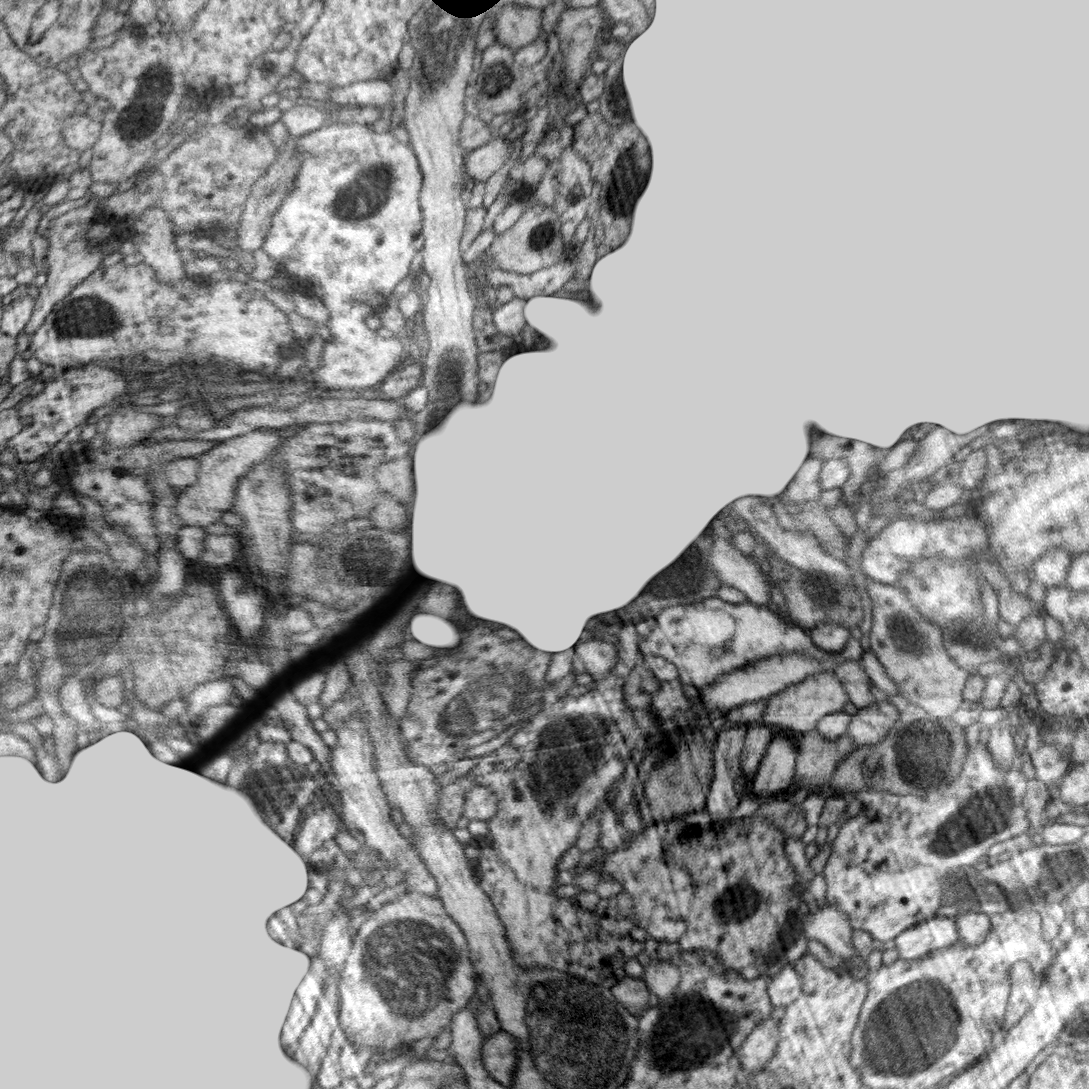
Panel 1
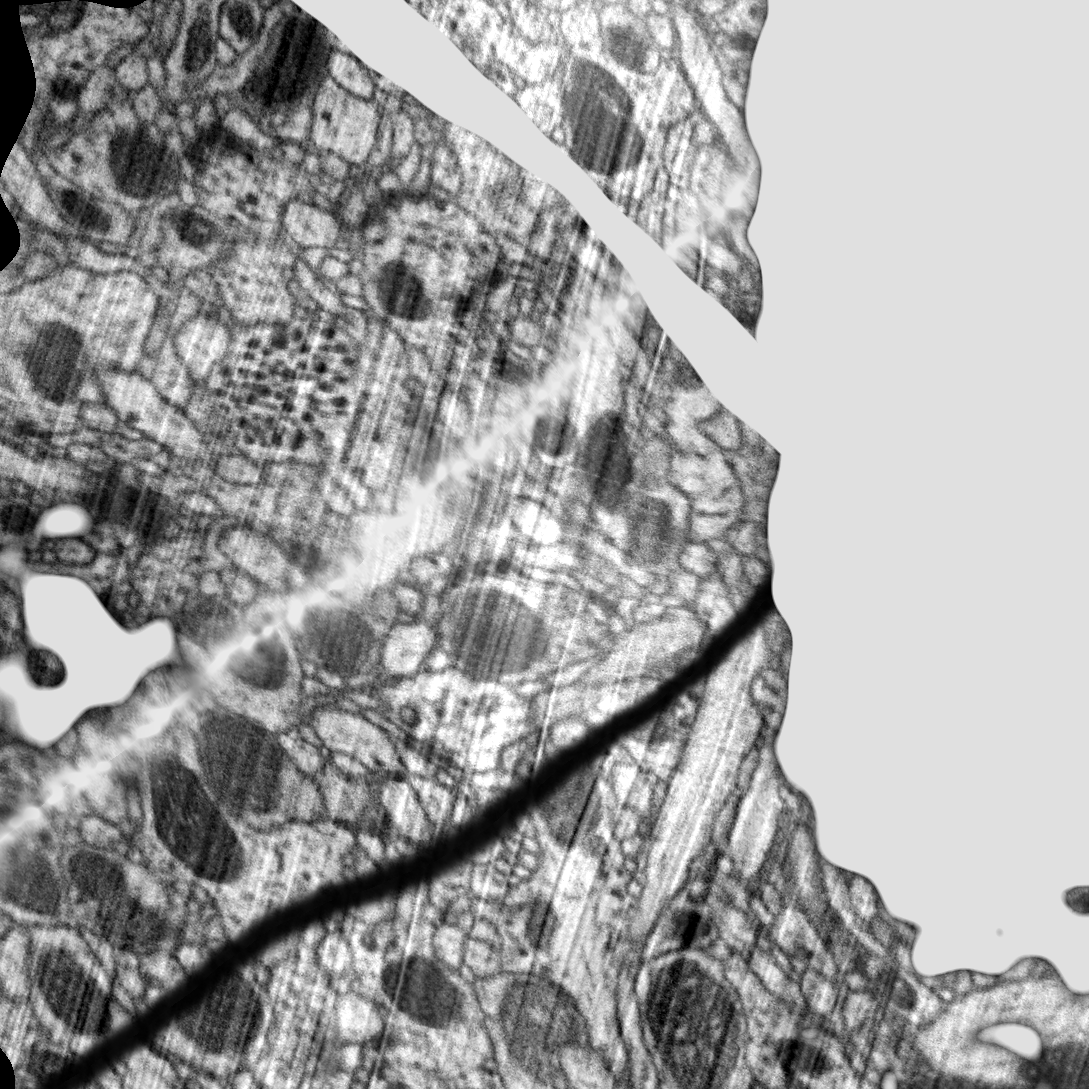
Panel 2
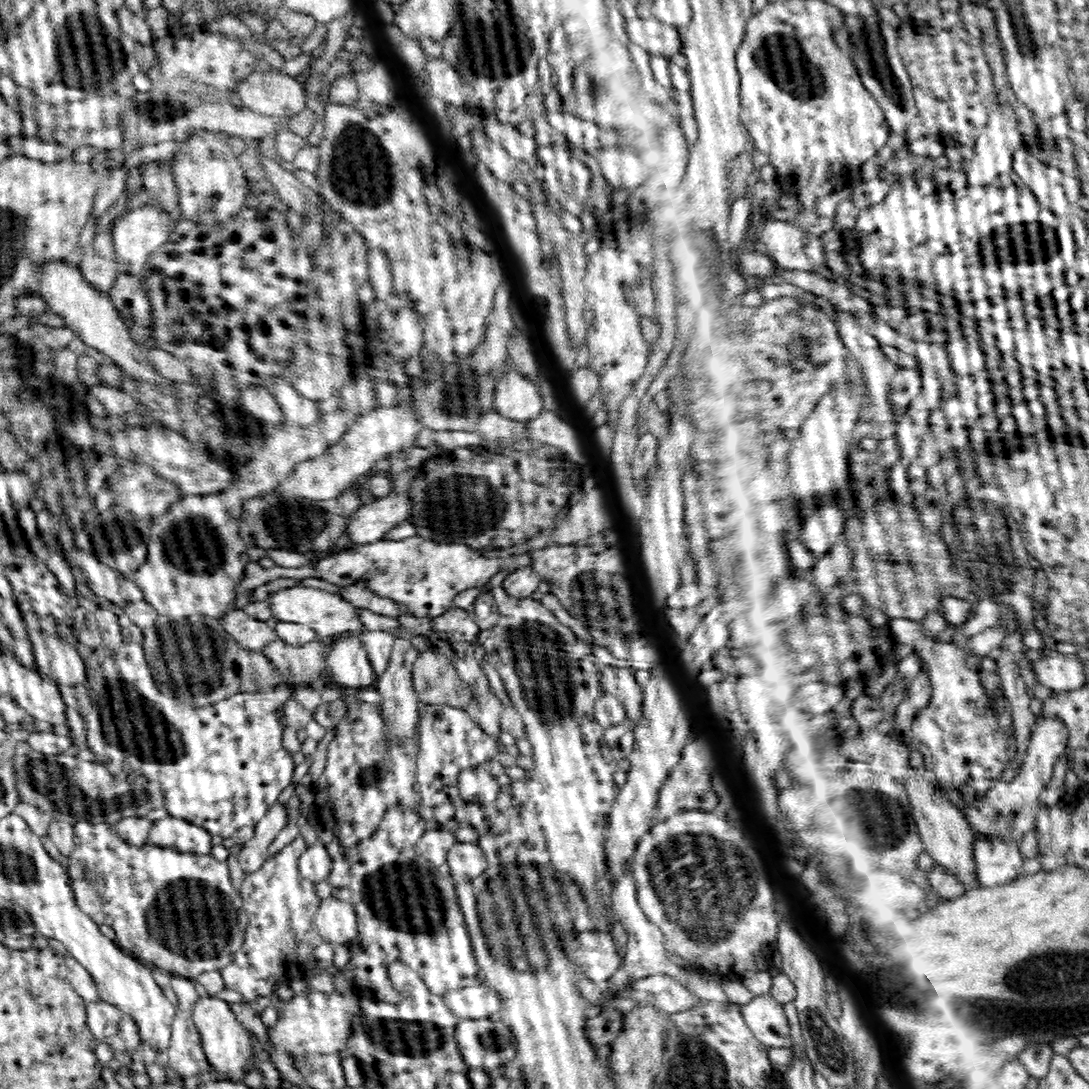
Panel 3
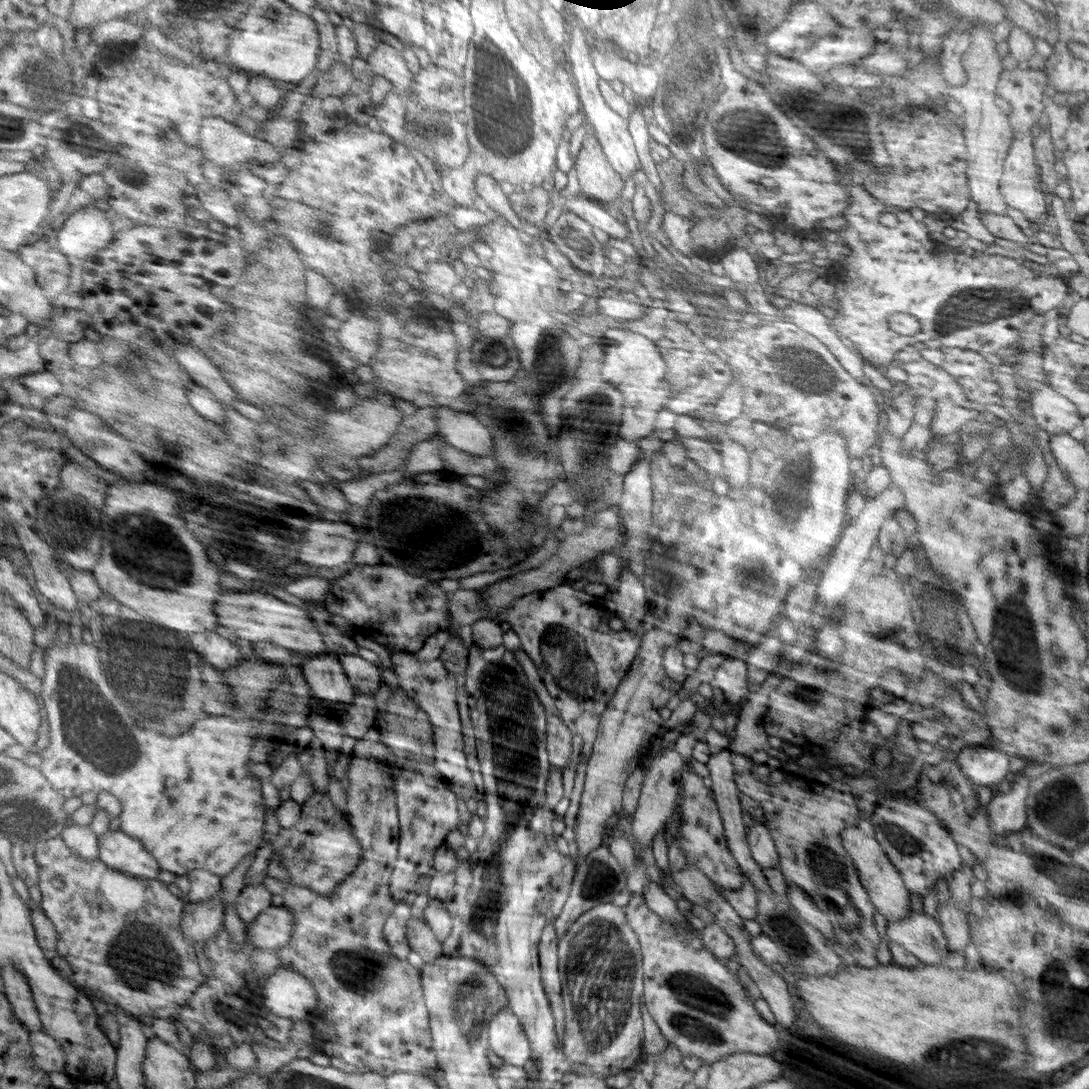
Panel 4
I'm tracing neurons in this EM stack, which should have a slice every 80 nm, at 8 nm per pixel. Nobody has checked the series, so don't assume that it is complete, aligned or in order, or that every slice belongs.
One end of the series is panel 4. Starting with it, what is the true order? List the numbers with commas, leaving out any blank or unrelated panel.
4, 2, 3, 1

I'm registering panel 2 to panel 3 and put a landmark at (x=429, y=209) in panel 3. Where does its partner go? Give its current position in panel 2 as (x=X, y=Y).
(x=469, y=330)

